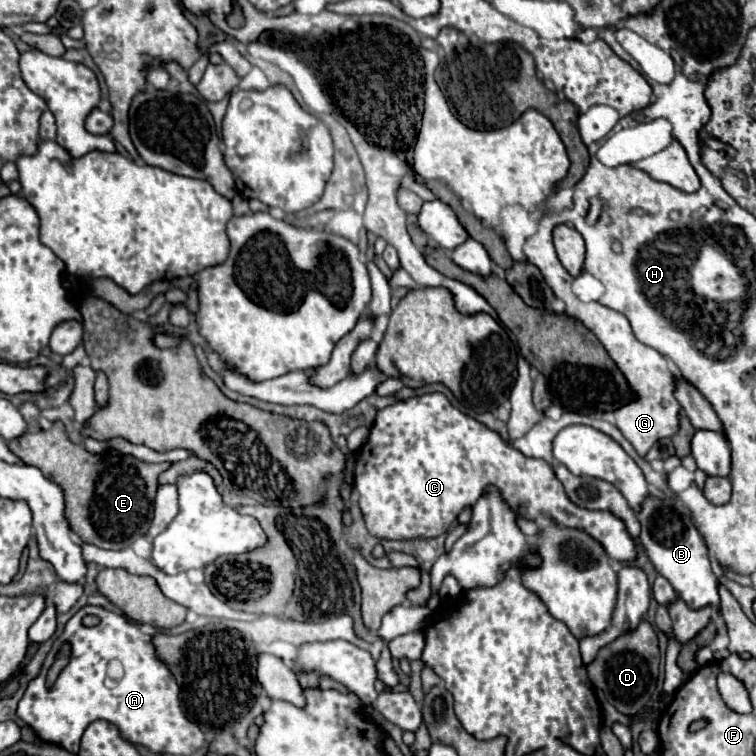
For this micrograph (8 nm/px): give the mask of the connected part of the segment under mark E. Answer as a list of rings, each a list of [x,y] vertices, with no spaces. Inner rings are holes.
[[[54,422],[50,430],[34,434],[24,432],[20,438],[8,442],[8,448],[22,462],[40,468],[48,480],[62,488],[66,502],[64,516],[72,532],[76,532],[86,544],[106,550],[122,550],[138,536],[146,534],[146,518],[152,518],[154,514],[158,474],[172,466],[172,462],[148,464],[114,450],[92,454],[84,446],[68,440],[62,422]]]

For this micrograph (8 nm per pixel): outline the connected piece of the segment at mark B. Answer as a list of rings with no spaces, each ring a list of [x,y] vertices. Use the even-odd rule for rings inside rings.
[[[650,496],[644,502],[642,512],[638,514],[642,532],[640,542],[646,548],[646,554],[660,576],[664,576],[678,598],[682,598],[692,610],[714,606],[720,608],[720,596],[718,596],[718,576],[712,572],[708,548],[704,546],[704,538],[700,538],[700,532],[696,530],[688,510],[680,506],[674,500],[662,500],[656,496]]]

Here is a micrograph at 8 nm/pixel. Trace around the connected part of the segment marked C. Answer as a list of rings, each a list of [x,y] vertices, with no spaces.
[[[440,392],[414,396],[380,410],[368,442],[360,450],[356,450],[354,488],[360,494],[358,504],[362,508],[368,532],[376,538],[410,540],[418,536],[434,538],[438,534],[444,534],[450,528],[450,524],[458,518],[462,508],[476,504],[476,498],[480,498],[488,482],[496,482],[496,486],[504,490],[504,498],[508,498],[508,502],[516,506],[516,512],[520,512],[522,502],[528,502],[526,518],[534,520],[538,514],[542,514],[564,526],[580,526],[582,530],[588,530],[588,534],[592,534],[592,538],[596,538],[608,550],[612,560],[634,562],[638,558],[636,542],[626,530],[622,518],[606,510],[600,512],[576,506],[566,496],[564,486],[556,478],[552,466],[548,468],[548,462],[520,454],[516,448],[502,442],[496,432],[488,430],[484,424],[456,410],[450,404],[450,400]]]

